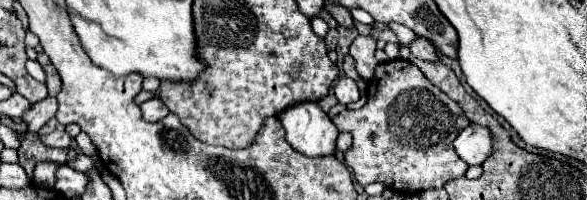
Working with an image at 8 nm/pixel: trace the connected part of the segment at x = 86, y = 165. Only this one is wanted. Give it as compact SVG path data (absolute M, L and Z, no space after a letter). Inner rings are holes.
M77 154L77 158L75 160L71 160L69 162L69 166L71 168L75 168L75 170L89 170L89 168L95 168L95 162L93 162L93 158L91 156L87 156L87 154Z

